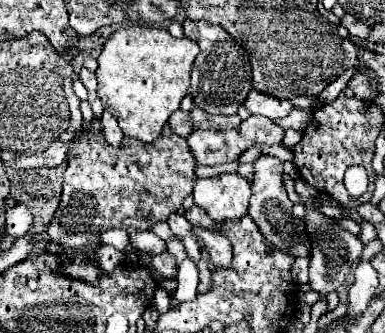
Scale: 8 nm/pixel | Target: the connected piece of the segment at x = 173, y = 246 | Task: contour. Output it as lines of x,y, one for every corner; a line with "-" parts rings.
169,239
169,241
165,241
165,251
175,257
175,263
177,263
177,265
187,257
185,247
183,247
183,243
181,243
179,239

